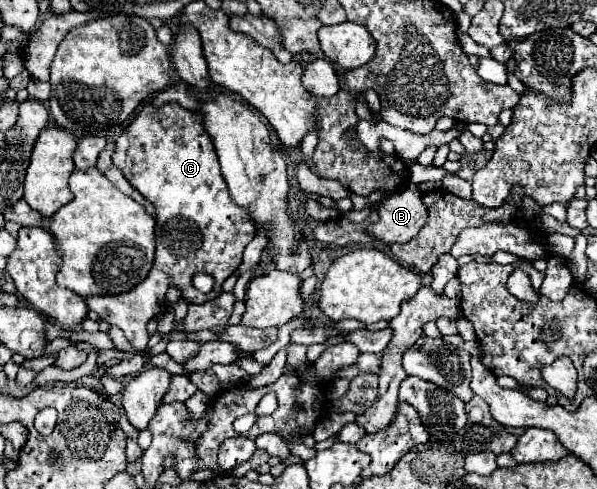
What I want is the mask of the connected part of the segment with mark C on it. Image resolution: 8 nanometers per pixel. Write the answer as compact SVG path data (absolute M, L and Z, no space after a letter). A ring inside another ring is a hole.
M172 102L160 108L146 104L116 140L112 160L126 180L156 206L156 260L148 278L130 292L120 296L88 296L86 304L110 326L118 326L134 350L144 352L148 346L146 324L164 312L168 286L178 286L184 300L194 304L216 298L222 292L222 282L238 270L242 252L256 230L248 212L228 196L216 148L202 126L202 116L180 104ZM196 272L214 276L216 284L210 294L202 294L192 286Z

